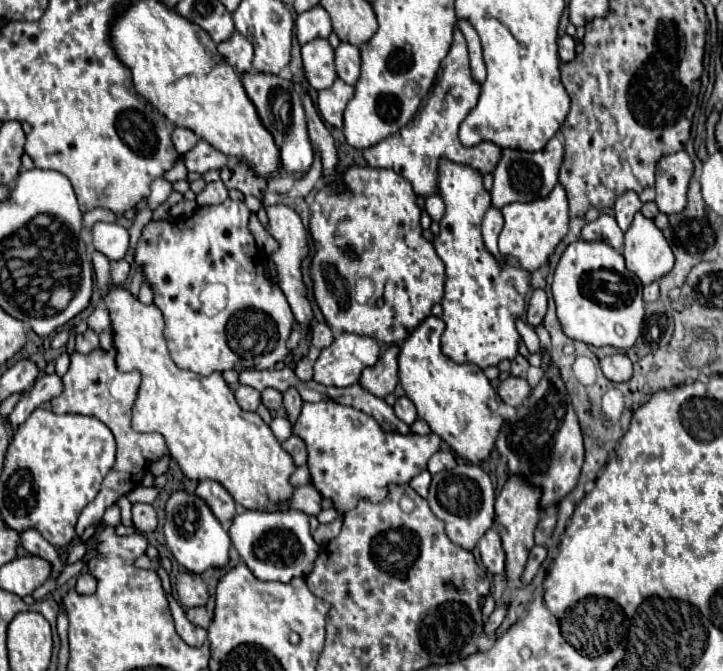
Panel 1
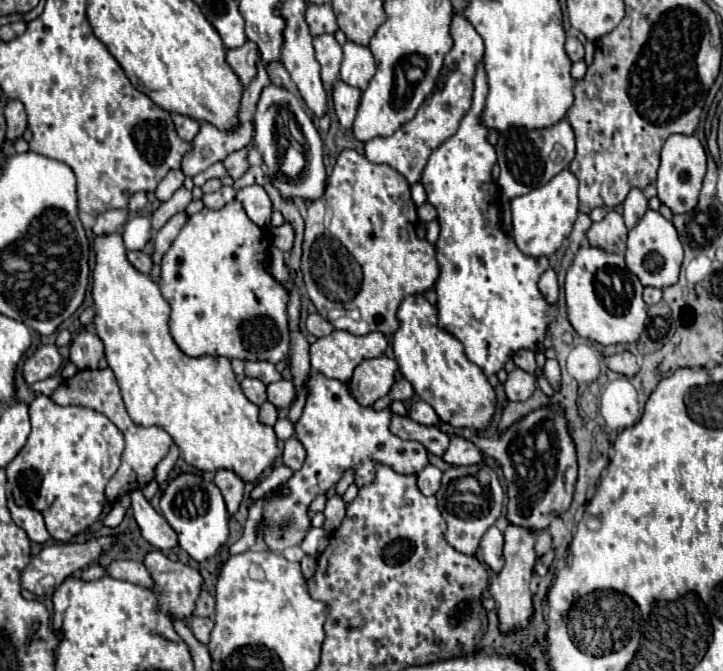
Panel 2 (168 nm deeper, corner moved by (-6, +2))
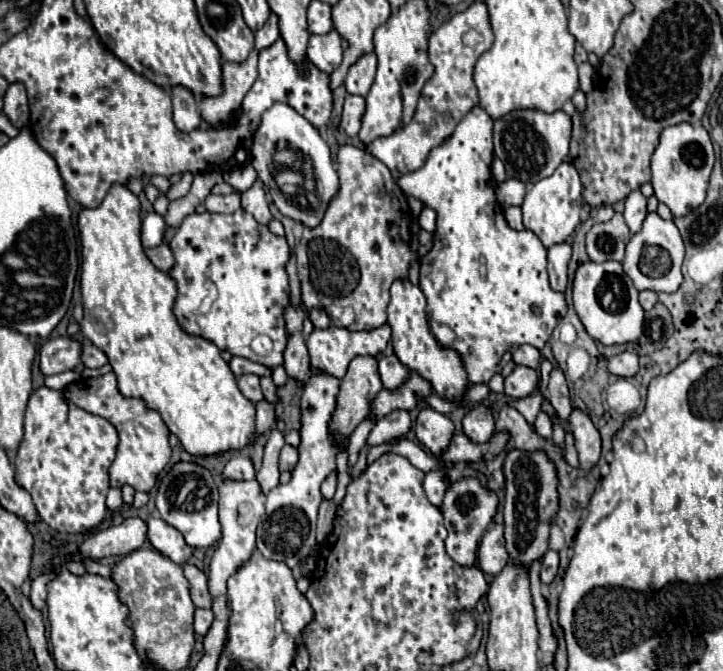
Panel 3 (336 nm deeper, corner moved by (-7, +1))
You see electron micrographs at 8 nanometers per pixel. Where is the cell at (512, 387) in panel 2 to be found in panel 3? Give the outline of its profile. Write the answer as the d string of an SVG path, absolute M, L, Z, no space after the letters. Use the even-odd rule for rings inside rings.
M515 367L509 377L505 377L505 395L513 399L523 399L537 389L537 373L529 367Z

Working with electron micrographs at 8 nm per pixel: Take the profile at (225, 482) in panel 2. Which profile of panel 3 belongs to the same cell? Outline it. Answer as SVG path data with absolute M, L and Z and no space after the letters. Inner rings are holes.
M235 455L229 459L229 463L223 469L223 479L231 479L231 481L249 481L255 479L255 469L249 457L243 455Z

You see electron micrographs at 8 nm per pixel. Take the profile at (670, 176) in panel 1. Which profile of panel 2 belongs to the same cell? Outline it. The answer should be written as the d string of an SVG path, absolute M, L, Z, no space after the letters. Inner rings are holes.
M672 134L662 148L662 162L658 168L658 198L666 204L674 214L690 212L698 204L698 194L702 188L702 180L706 174L706 152L702 142L696 136Z

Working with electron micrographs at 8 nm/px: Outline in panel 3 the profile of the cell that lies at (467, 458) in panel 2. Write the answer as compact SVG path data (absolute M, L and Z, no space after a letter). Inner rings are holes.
M483 405L471 409L463 419L463 433L473 443L487 443L495 433L495 421L491 411Z

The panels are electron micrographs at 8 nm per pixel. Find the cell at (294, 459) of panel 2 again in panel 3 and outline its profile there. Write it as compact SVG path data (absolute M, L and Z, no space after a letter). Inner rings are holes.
M285 443L285 447L281 449L281 455L279 455L279 469L281 471L291 471L295 467L295 463L297 463L297 457L299 457L297 449L293 445Z

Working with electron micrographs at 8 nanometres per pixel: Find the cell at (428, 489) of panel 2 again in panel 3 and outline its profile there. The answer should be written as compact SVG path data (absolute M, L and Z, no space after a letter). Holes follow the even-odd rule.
M435 469L435 471L425 473L423 489L425 489L425 495L429 497L429 501L431 501L435 507L439 507L441 501L443 501L443 495L445 495L445 491L447 491L447 481L445 481L443 471Z

